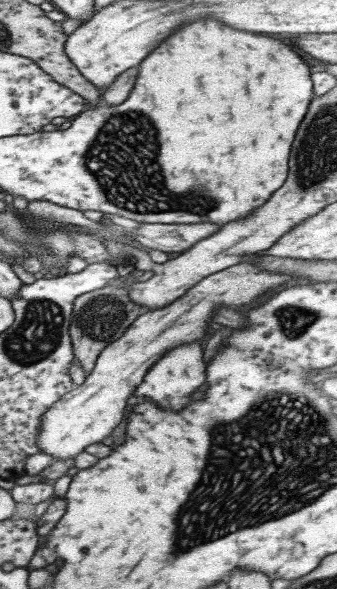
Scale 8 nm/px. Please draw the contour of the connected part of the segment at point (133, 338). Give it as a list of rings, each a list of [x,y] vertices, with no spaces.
[[[245,261],[201,279],[169,305],[138,315],[121,337],[101,350],[83,383],[74,386],[41,415],[36,437],[39,452],[51,455],[53,461],[69,459],[81,453],[87,445],[100,442],[123,419],[127,399],[143,381],[147,370],[175,345],[200,341],[205,337],[208,334],[205,329],[218,305],[229,305],[234,309],[239,305],[255,304],[261,295],[273,287],[283,285],[283,282],[285,285],[305,285],[311,281],[291,279],[289,275],[275,275],[259,269],[253,261]]]

